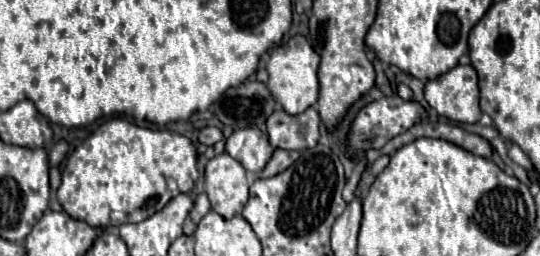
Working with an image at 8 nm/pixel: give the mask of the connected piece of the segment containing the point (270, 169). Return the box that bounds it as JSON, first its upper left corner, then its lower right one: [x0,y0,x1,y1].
[258,149,294,177]

